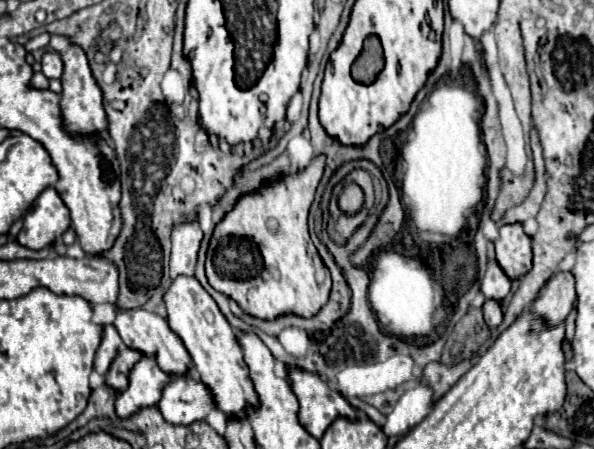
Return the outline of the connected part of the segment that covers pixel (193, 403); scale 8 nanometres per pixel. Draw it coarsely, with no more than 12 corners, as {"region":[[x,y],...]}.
{"region":[[174,378],[158,408],[170,424],[192,424],[216,408],[200,378]]}

